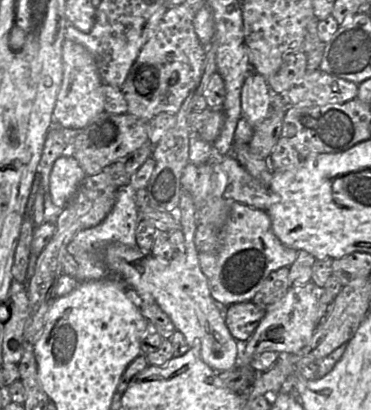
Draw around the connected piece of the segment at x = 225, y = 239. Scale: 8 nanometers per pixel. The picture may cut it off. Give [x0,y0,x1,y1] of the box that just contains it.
[195,202,298,308]

